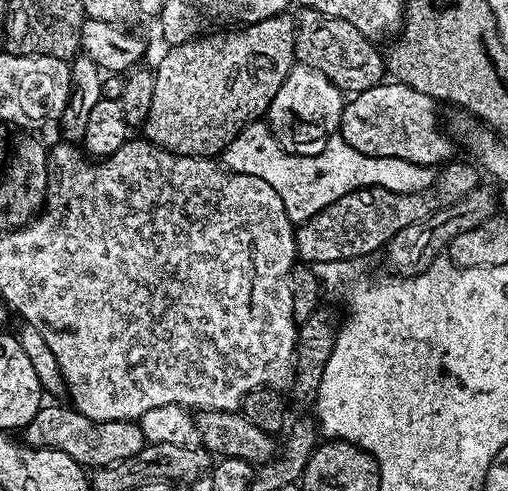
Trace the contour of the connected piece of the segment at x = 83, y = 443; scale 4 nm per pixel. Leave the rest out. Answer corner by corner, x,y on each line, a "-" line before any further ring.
41,404
38,415
22,430
24,444
35,449
66,451
70,459
85,467
113,465
122,459
130,459
130,455
138,455
138,451
144,449
146,442
139,420
92,421
76,408
65,405

